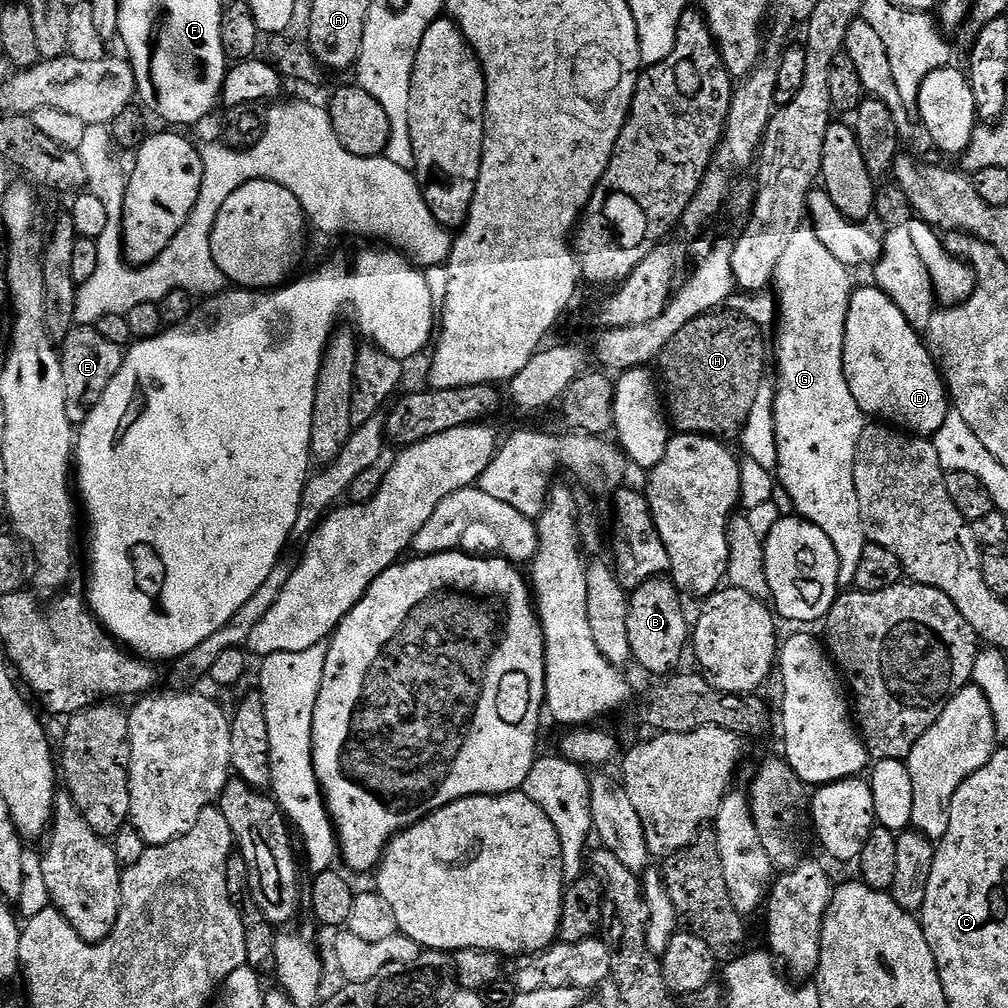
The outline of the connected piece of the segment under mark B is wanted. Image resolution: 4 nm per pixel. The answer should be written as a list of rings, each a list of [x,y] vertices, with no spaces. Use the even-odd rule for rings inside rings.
[[[668,578],[647,580],[631,593],[628,601],[626,627],[630,634],[632,660],[640,663],[646,671],[653,672],[656,678],[667,677],[684,652],[686,656],[690,644],[690,616],[688,620],[683,603],[680,591]]]

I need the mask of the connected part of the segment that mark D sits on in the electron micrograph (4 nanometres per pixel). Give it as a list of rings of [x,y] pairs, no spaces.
[[[857,287],[853,291],[850,310],[846,314],[844,373],[850,394],[854,394],[854,402],[858,402],[865,417],[927,438],[935,436],[948,417],[947,388],[932,361],[927,343],[881,288]]]

